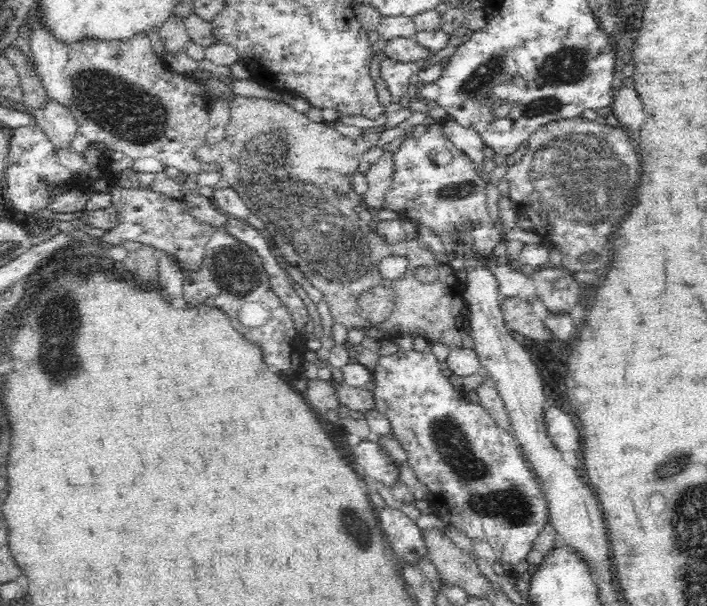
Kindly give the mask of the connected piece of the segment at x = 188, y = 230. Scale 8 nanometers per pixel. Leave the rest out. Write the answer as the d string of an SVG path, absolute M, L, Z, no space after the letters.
M114 186L111 195L112 204L120 211L120 224L101 238L102 242L120 245L124 240L134 240L142 244L152 244L160 252L172 252L180 260L184 270L196 268L204 258L204 248L213 228L197 221L189 213L184 199L166 195L155 189L136 190L120 186Z

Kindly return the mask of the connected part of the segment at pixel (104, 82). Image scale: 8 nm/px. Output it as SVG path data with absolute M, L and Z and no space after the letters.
M37 5L37 13L32 15L32 24L29 36L29 46L30 52L34 57L36 57L36 65L40 69L40 75L42 75L42 80L44 87L46 87L47 95L54 95L60 103L68 105L73 113L73 116L78 120L78 129L82 132L90 143L102 143L106 146L107 150L121 151L125 153L126 156L133 158L135 161L139 158L144 157L156 157L158 160L162 160L166 166L176 167L182 172L183 175L190 173L198 174L200 171L214 172L218 174L221 171L220 163L218 161L205 161L199 156L199 151L204 147L209 145L207 142L210 130L212 129L210 121L210 95L206 92L203 87L203 82L198 80L198 78L193 76L188 76L188 74L178 73L169 69L168 65L164 62L162 56L159 56L152 49L152 44L150 43L150 38L148 37L148 32L142 30L134 31L129 37L122 38L107 38L106 37L93 37L88 35L80 35L76 39L62 39L54 32L54 29L44 21L42 15L38 15L39 5Z

